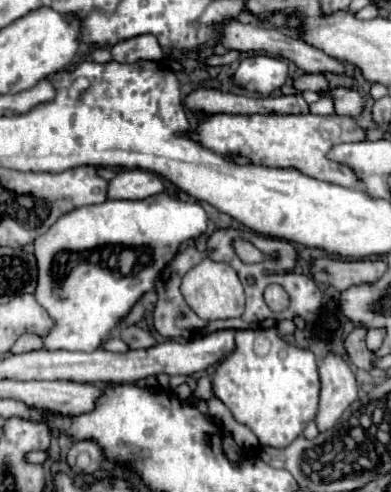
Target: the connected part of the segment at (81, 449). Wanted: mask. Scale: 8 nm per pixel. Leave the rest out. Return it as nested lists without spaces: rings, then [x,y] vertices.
[[[77,441],[71,445],[67,455],[67,465],[77,475],[89,475],[99,469],[103,461],[101,449],[93,441]]]

